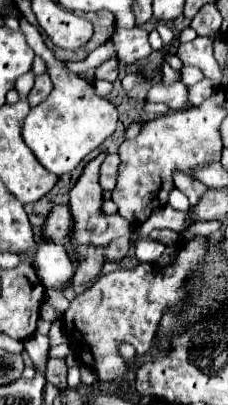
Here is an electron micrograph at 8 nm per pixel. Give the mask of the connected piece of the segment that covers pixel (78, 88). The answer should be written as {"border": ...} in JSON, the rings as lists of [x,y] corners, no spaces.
{"border":[[[25,18],[19,20],[21,32],[27,36],[27,44],[35,50],[37,56],[45,60],[47,72],[53,80],[53,92],[49,94],[49,98],[31,108],[31,112],[27,114],[23,122],[23,140],[49,172],[61,176],[65,172],[71,172],[89,152],[99,148],[115,132],[117,110],[109,100],[95,94],[93,84],[89,84],[83,76],[67,70],[67,66],[53,56],[35,26],[31,26]]]}

